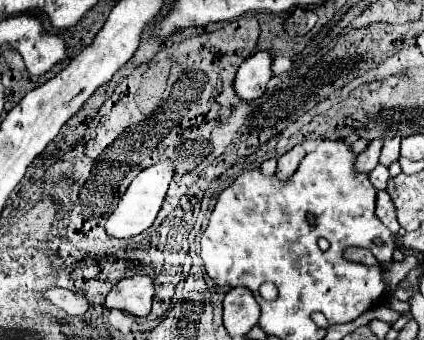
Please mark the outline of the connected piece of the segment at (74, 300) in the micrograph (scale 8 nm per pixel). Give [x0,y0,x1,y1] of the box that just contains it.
[45,288,89,316]

